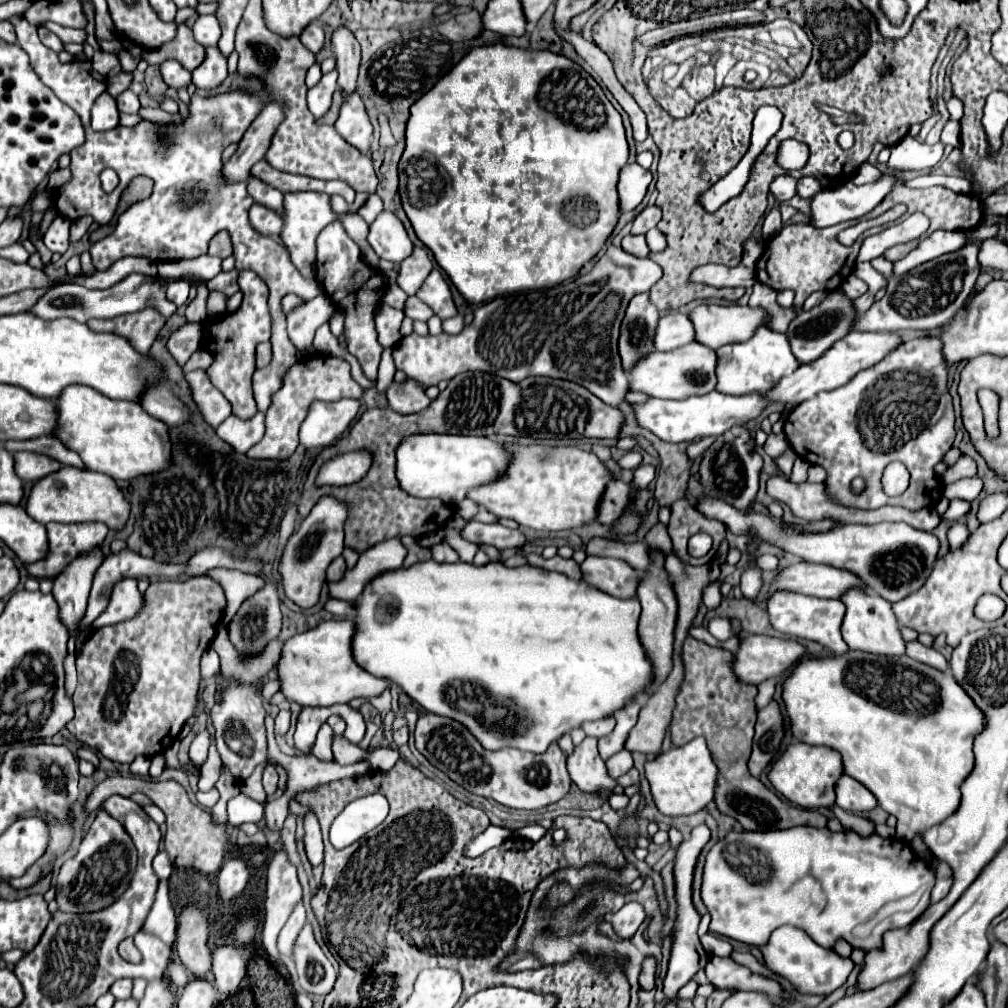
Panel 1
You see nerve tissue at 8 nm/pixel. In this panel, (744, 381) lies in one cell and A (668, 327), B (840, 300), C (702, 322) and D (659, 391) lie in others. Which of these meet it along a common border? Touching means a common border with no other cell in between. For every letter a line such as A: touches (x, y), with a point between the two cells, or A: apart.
A: apart
B: touches (791, 349)
C: touches (742, 341)
D: touches (716, 369)

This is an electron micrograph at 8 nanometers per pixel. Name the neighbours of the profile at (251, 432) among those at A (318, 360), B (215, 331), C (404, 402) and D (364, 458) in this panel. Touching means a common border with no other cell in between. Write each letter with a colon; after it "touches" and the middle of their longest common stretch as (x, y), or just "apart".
A: touches (262, 437)
B: touches (243, 418)
C: apart
D: apart

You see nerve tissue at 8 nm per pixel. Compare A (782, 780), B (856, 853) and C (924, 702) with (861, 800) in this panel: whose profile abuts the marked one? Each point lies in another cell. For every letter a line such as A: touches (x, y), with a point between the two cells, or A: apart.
A: touches (835, 788)
B: apart
C: touches (864, 786)

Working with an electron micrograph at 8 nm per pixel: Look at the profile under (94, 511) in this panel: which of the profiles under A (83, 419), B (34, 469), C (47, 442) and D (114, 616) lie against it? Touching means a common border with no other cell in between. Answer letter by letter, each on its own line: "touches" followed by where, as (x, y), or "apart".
A: touches (100, 473)
B: touches (47, 475)
C: touches (74, 466)
D: apart

